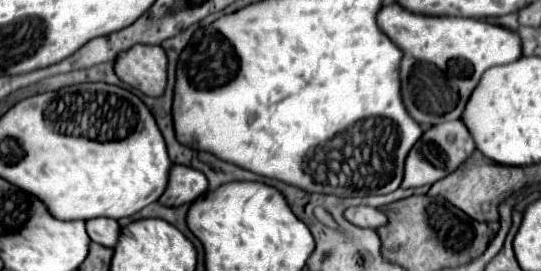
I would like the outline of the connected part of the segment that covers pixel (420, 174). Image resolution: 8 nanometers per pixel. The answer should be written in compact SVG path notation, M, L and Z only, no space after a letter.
M461 120L443 122L441 126L431 126L415 142L415 146L411 148L411 152L405 160L405 178L403 178L401 188L417 188L417 186L425 186L425 184L429 184L429 186L435 184L437 180L441 180L441 178L449 176L453 170L457 170L457 166L461 162L465 162L473 150L475 150L475 142L469 136L469 130L465 128L465 124Z

